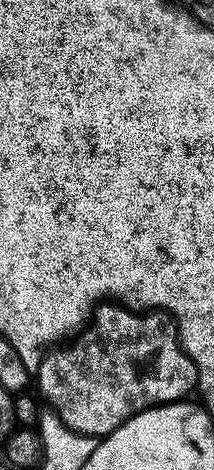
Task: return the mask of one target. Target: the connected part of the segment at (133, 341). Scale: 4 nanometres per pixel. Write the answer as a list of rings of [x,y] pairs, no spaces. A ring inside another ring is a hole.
[[[102,303],[95,308],[85,328],[66,344],[51,348],[42,358],[36,374],[37,392],[40,397],[42,392],[41,400],[47,401],[45,404],[68,428],[84,436],[107,437],[132,415],[153,405],[181,401],[189,398],[190,392],[195,392],[198,369],[194,360],[182,349],[182,339],[178,336],[174,318],[165,311],[135,311],[121,303]]]

